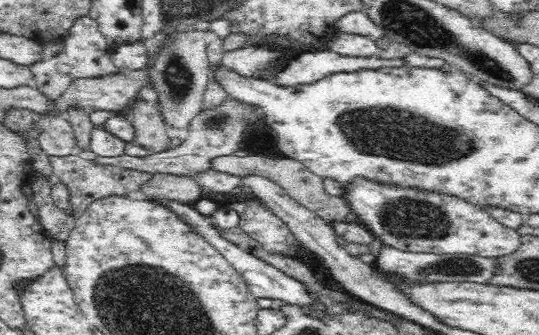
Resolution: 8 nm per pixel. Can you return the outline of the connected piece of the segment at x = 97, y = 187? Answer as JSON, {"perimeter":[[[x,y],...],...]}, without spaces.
{"perimeter":[[[80,152],[69,156],[48,157],[57,180],[70,190],[72,210],[76,215],[84,211],[92,202],[111,195],[127,196],[133,190],[139,190],[150,179],[148,173],[124,169],[116,166],[105,166],[93,163],[90,155]]]}

